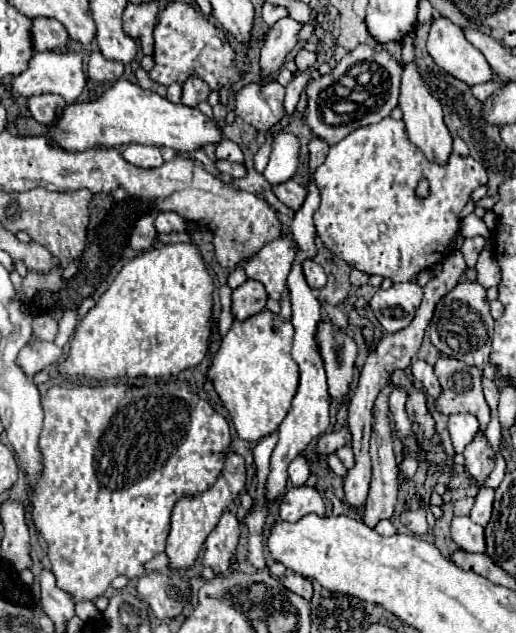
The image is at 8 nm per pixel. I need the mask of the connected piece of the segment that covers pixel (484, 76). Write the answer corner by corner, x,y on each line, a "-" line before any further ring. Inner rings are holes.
438,16
438,18
432,20
426,48
428,48
428,54
434,58
434,62
436,62
444,72
448,72
448,74
452,74
454,78
466,82
468,86
476,86
476,84
488,82
488,80
492,78
492,68
488,66
484,54
466,40
466,36
464,36
464,32
462,32
460,26
456,26
454,22
450,22
450,20
444,18
444,16

